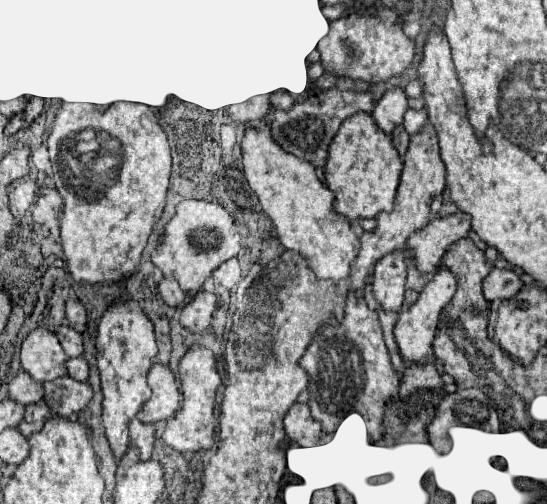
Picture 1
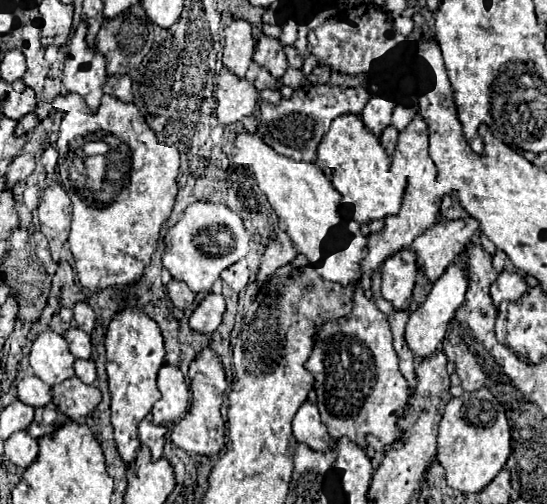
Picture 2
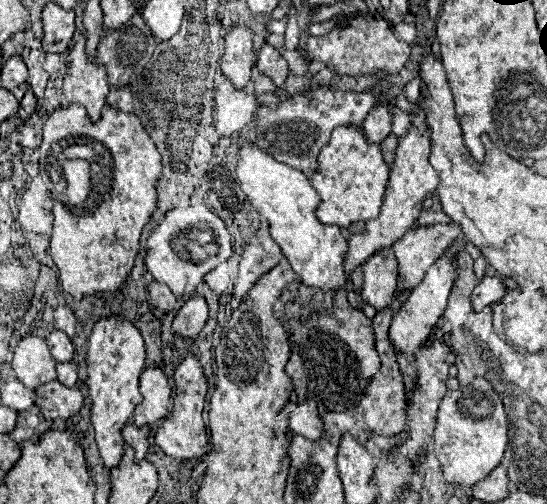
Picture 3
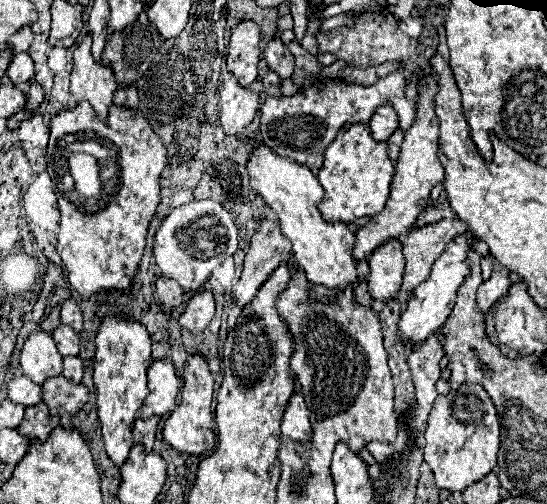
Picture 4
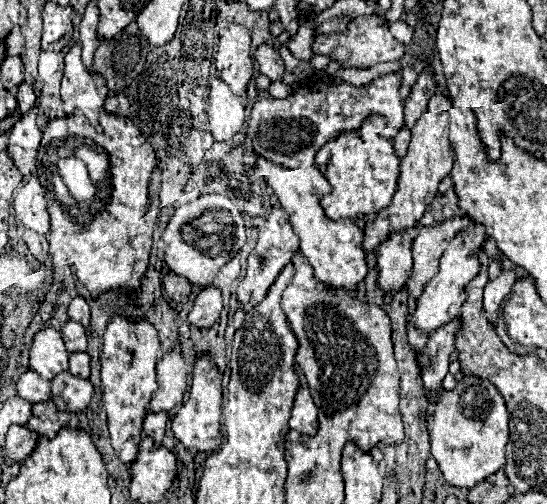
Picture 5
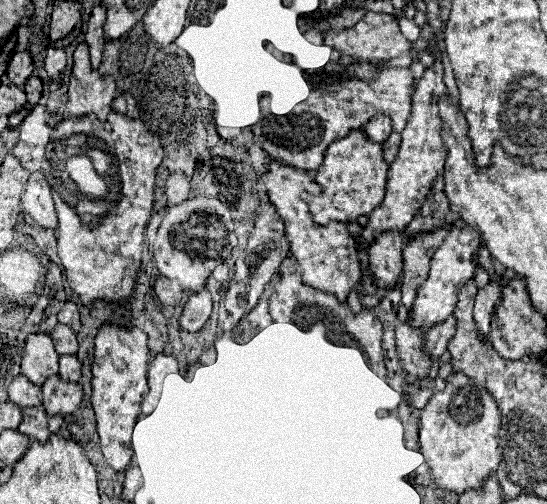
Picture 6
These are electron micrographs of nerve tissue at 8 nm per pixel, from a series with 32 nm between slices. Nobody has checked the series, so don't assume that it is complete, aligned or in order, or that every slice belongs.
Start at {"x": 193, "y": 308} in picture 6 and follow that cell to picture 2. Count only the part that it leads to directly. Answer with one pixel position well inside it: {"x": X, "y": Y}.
{"x": 205, "y": 320}

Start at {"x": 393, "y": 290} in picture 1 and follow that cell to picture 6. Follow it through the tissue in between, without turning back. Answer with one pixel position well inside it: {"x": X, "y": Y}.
{"x": 385, "y": 252}

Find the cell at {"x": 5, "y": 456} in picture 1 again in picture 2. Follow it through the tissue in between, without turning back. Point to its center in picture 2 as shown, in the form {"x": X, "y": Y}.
{"x": 22, "y": 450}

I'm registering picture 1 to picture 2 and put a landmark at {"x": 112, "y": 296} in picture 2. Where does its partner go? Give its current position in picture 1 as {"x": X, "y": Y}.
{"x": 103, "y": 294}

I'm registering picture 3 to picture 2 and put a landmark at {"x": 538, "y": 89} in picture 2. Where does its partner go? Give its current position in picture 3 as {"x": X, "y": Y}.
{"x": 539, "y": 96}

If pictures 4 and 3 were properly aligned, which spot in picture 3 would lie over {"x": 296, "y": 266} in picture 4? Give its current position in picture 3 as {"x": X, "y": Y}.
{"x": 288, "y": 271}

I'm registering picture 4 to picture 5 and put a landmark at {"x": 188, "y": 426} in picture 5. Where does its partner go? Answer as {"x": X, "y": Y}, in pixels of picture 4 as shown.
{"x": 179, "y": 430}

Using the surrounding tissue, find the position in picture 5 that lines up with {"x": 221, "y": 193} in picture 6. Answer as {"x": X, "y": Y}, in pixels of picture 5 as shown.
{"x": 230, "y": 189}

